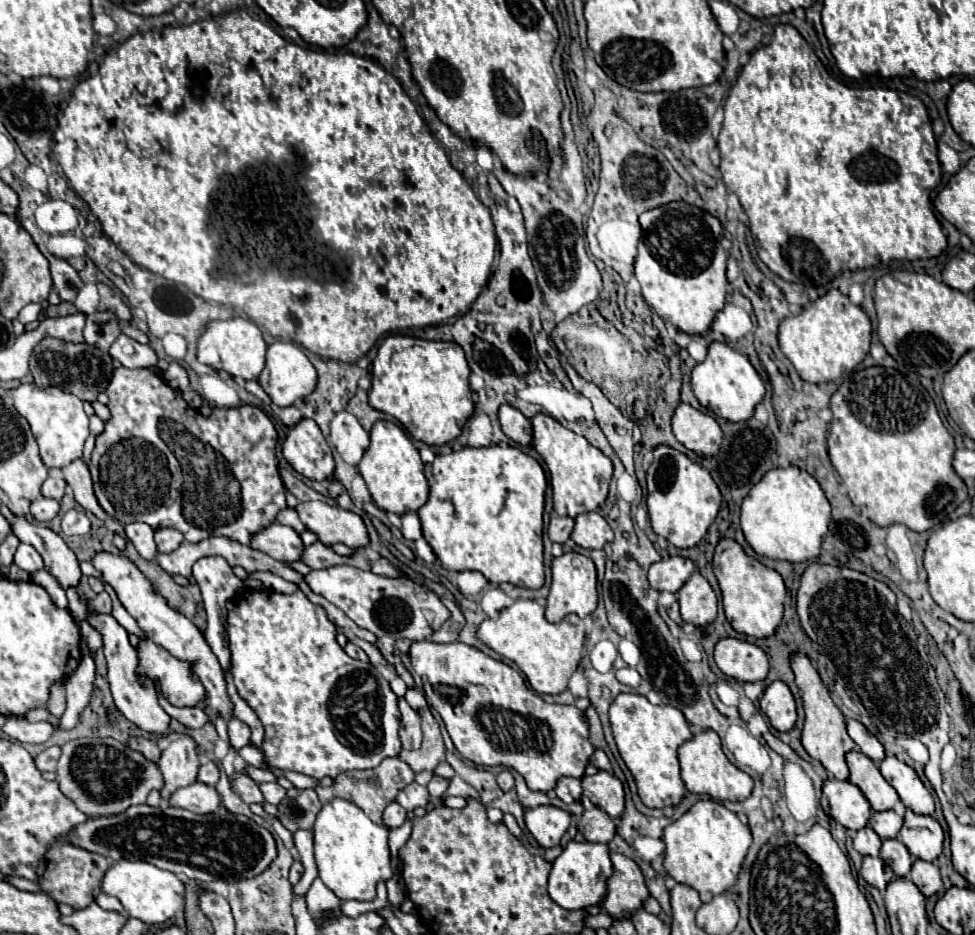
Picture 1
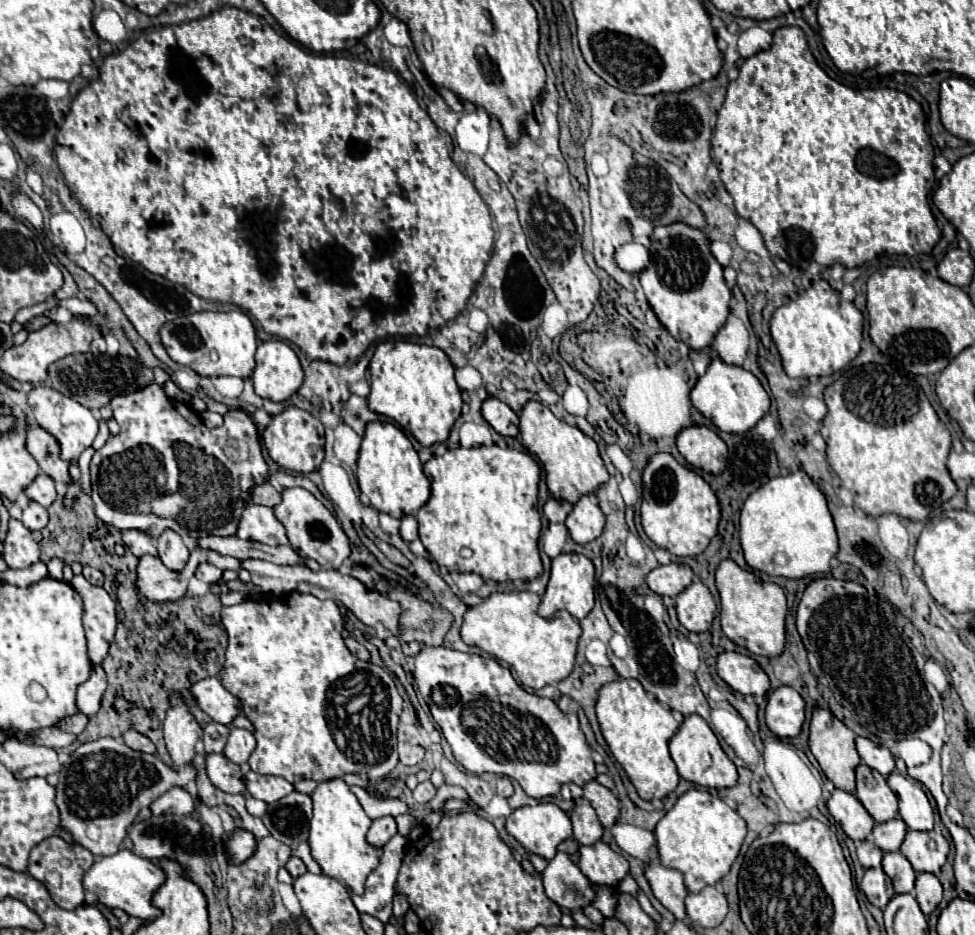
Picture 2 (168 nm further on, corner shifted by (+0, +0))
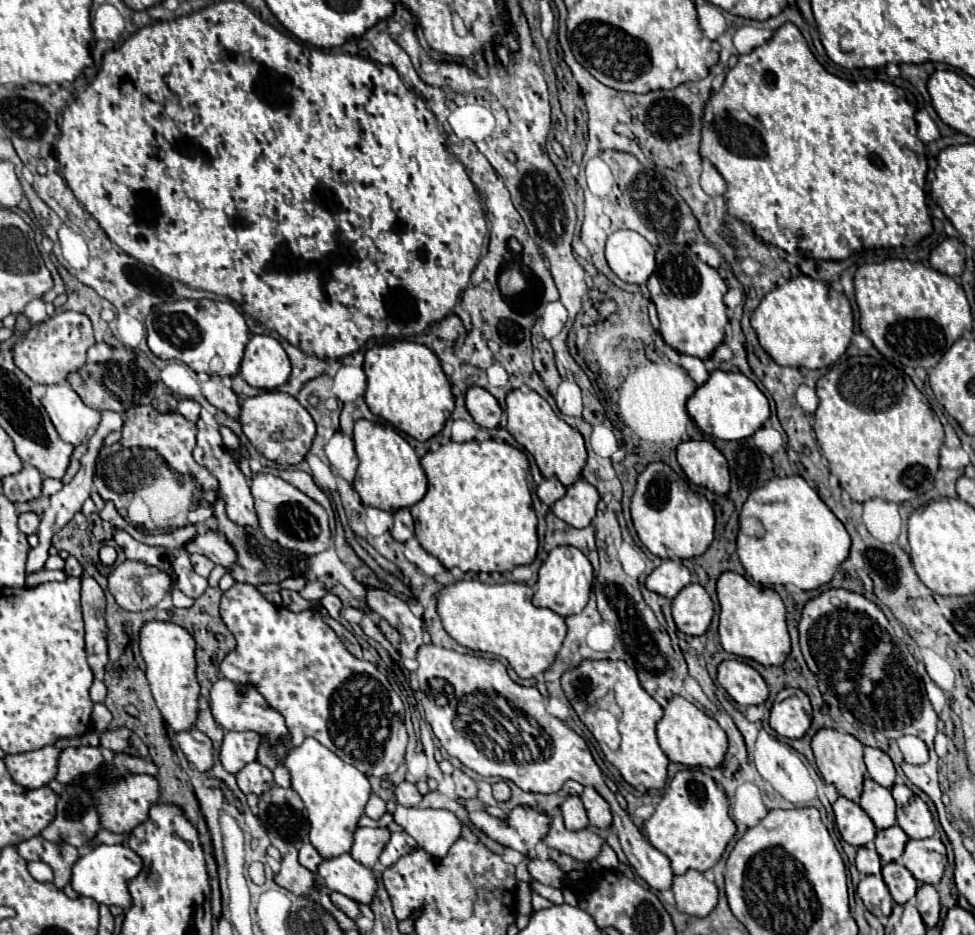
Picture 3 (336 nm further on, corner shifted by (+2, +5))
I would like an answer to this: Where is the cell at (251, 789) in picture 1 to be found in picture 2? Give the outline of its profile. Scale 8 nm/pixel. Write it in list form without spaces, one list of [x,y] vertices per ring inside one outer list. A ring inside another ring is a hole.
[[[210,754],[206,758],[206,770],[216,788],[228,794],[246,794],[246,778],[238,764],[230,762],[222,754]]]

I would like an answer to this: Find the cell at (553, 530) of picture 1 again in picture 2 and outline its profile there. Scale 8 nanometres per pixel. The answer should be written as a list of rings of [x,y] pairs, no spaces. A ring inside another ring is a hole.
[[[548,498],[548,502],[544,504],[544,516],[548,518],[550,524],[560,524],[566,520],[566,516],[570,514],[572,504],[568,502],[558,502],[554,498]]]

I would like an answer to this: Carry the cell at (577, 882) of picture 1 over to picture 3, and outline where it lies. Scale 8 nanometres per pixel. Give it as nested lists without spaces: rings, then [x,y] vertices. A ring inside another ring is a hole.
[[[532,859],[528,863],[528,873],[530,873],[532,879],[536,879],[544,885],[552,885],[552,887],[558,887],[558,889],[562,889],[562,885],[564,885],[564,881],[562,881],[564,873],[552,859],[546,859],[546,861]]]

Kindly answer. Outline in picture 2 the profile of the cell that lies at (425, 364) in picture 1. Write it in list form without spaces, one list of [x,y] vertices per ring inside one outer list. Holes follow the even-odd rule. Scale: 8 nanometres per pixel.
[[[386,340],[376,346],[370,360],[368,408],[398,422],[422,446],[444,442],[462,412],[462,390],[454,378],[454,364],[436,346]]]

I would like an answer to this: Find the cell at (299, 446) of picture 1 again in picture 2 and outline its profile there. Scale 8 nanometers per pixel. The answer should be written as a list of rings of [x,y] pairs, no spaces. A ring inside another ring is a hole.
[[[290,406],[282,414],[272,416],[272,424],[264,430],[262,434],[264,446],[270,452],[270,456],[284,468],[294,470],[294,472],[314,472],[320,468],[324,460],[324,426],[322,422],[312,416],[310,412]]]

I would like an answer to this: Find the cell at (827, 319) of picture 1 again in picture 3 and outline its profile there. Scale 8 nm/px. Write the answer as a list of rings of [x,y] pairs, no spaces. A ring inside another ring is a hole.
[[[808,275],[792,277],[784,285],[774,287],[752,313],[750,323],[764,351],[786,367],[828,367],[848,349],[854,333],[852,307],[846,295]]]

